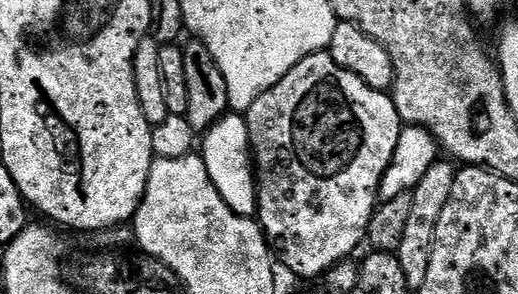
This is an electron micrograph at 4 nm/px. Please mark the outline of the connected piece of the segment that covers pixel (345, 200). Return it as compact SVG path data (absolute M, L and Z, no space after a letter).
M323 51L308 55L303 61L296 63L296 67L292 67L292 71L288 71L288 75L284 75L284 79L280 79L280 83L276 83L268 92L260 95L260 99L256 99L256 103L252 103L252 107L245 110L244 116L250 132L250 152L258 182L256 220L262 226L262 232L266 234L271 250L276 254L277 260L281 264L283 261L298 277L318 277L321 273L322 276L329 274L335 265L351 256L350 252L358 244L363 244L367 240L367 229L380 201L378 189L382 185L382 176L390 166L390 160L396 151L396 143L404 128L404 123L394 106L393 96L381 89L368 87L368 83L364 83L364 79L352 75L352 71L337 65L331 59L329 52Z

